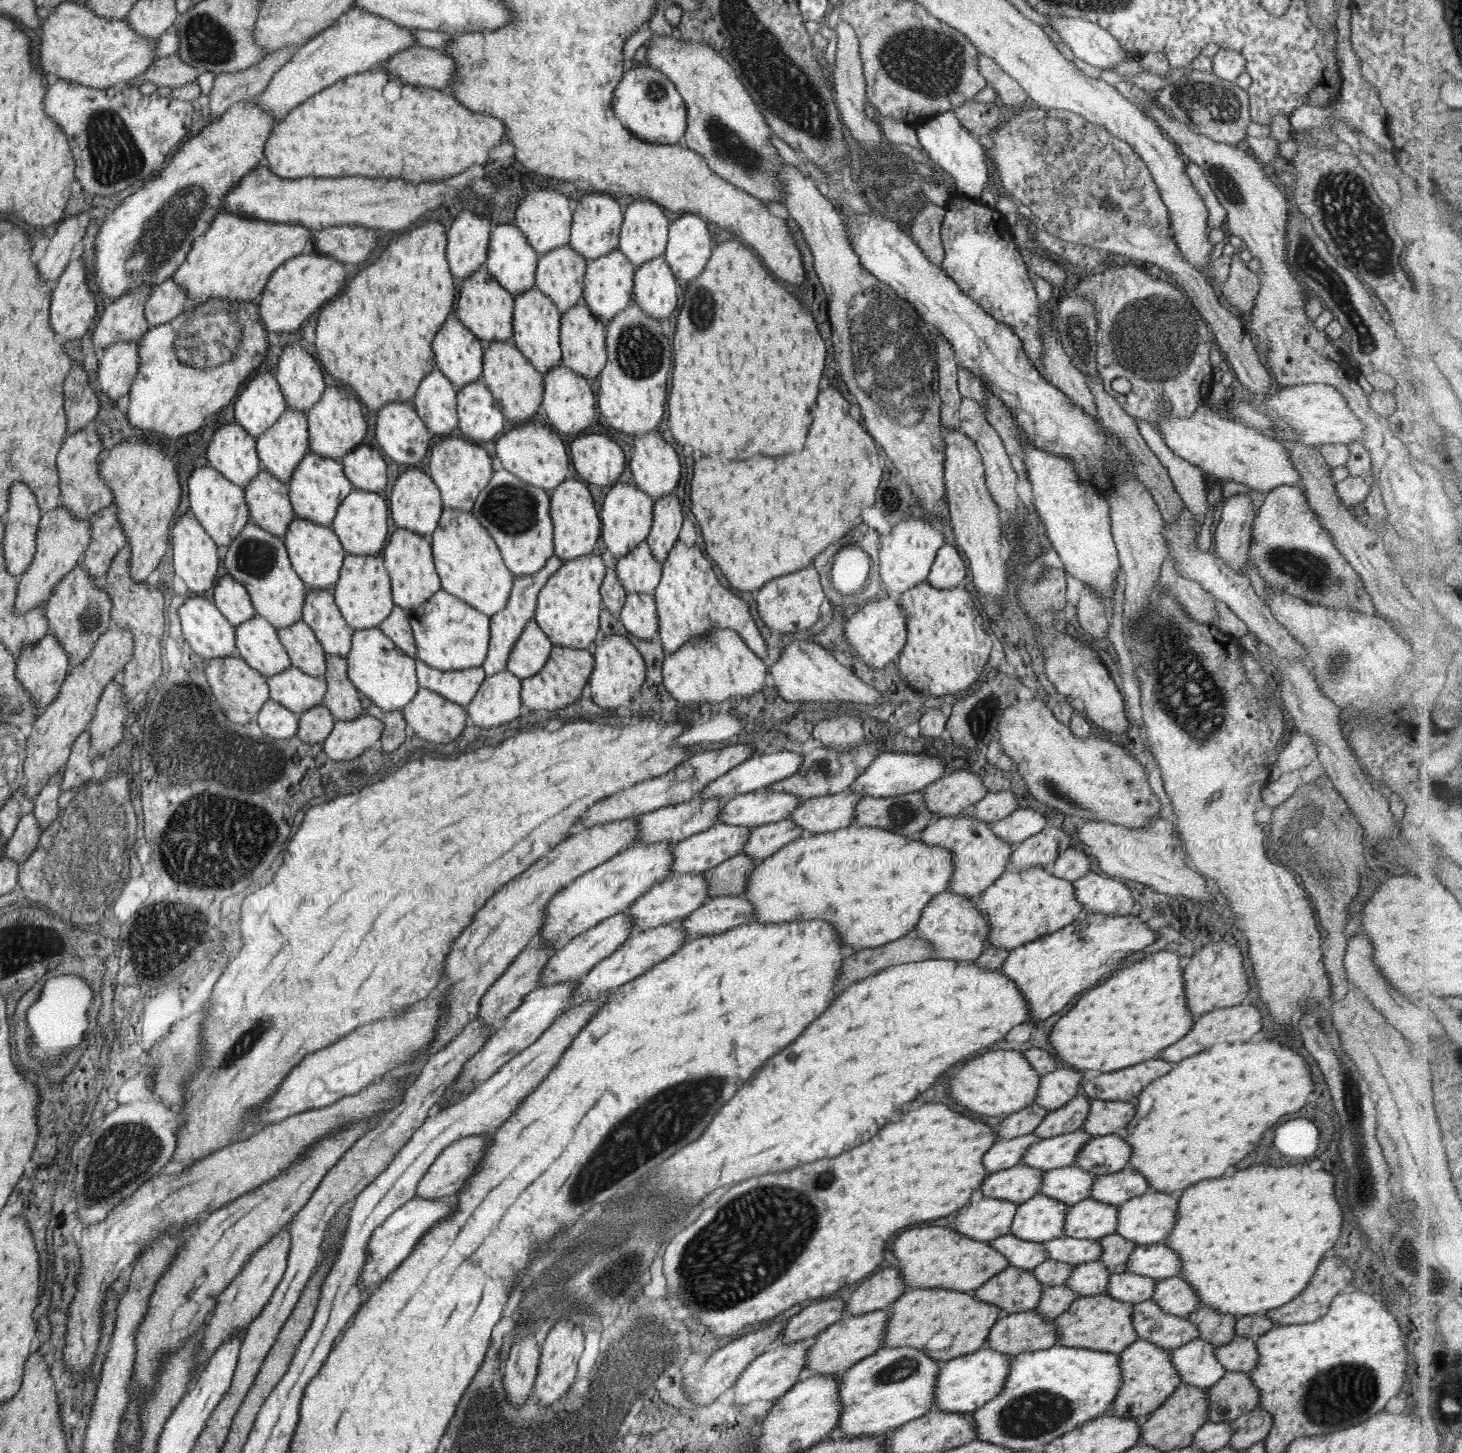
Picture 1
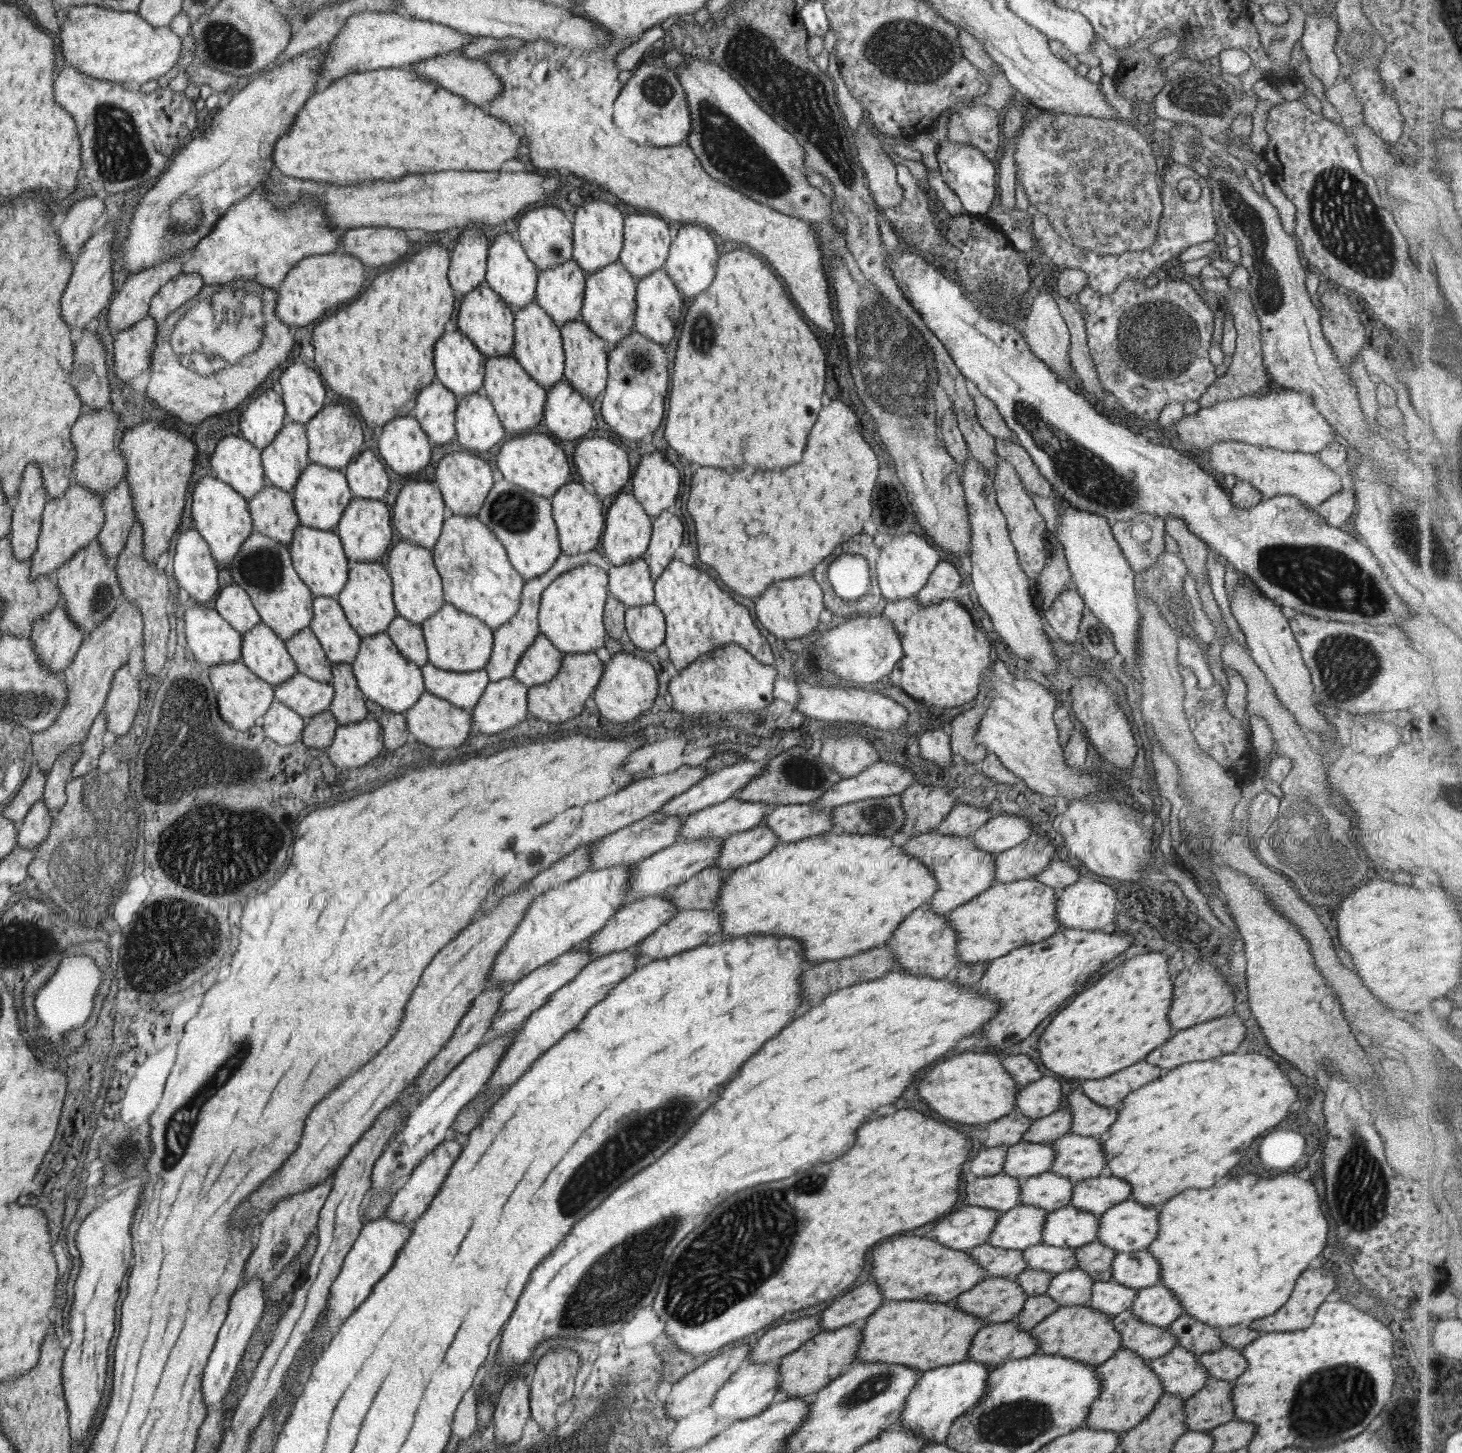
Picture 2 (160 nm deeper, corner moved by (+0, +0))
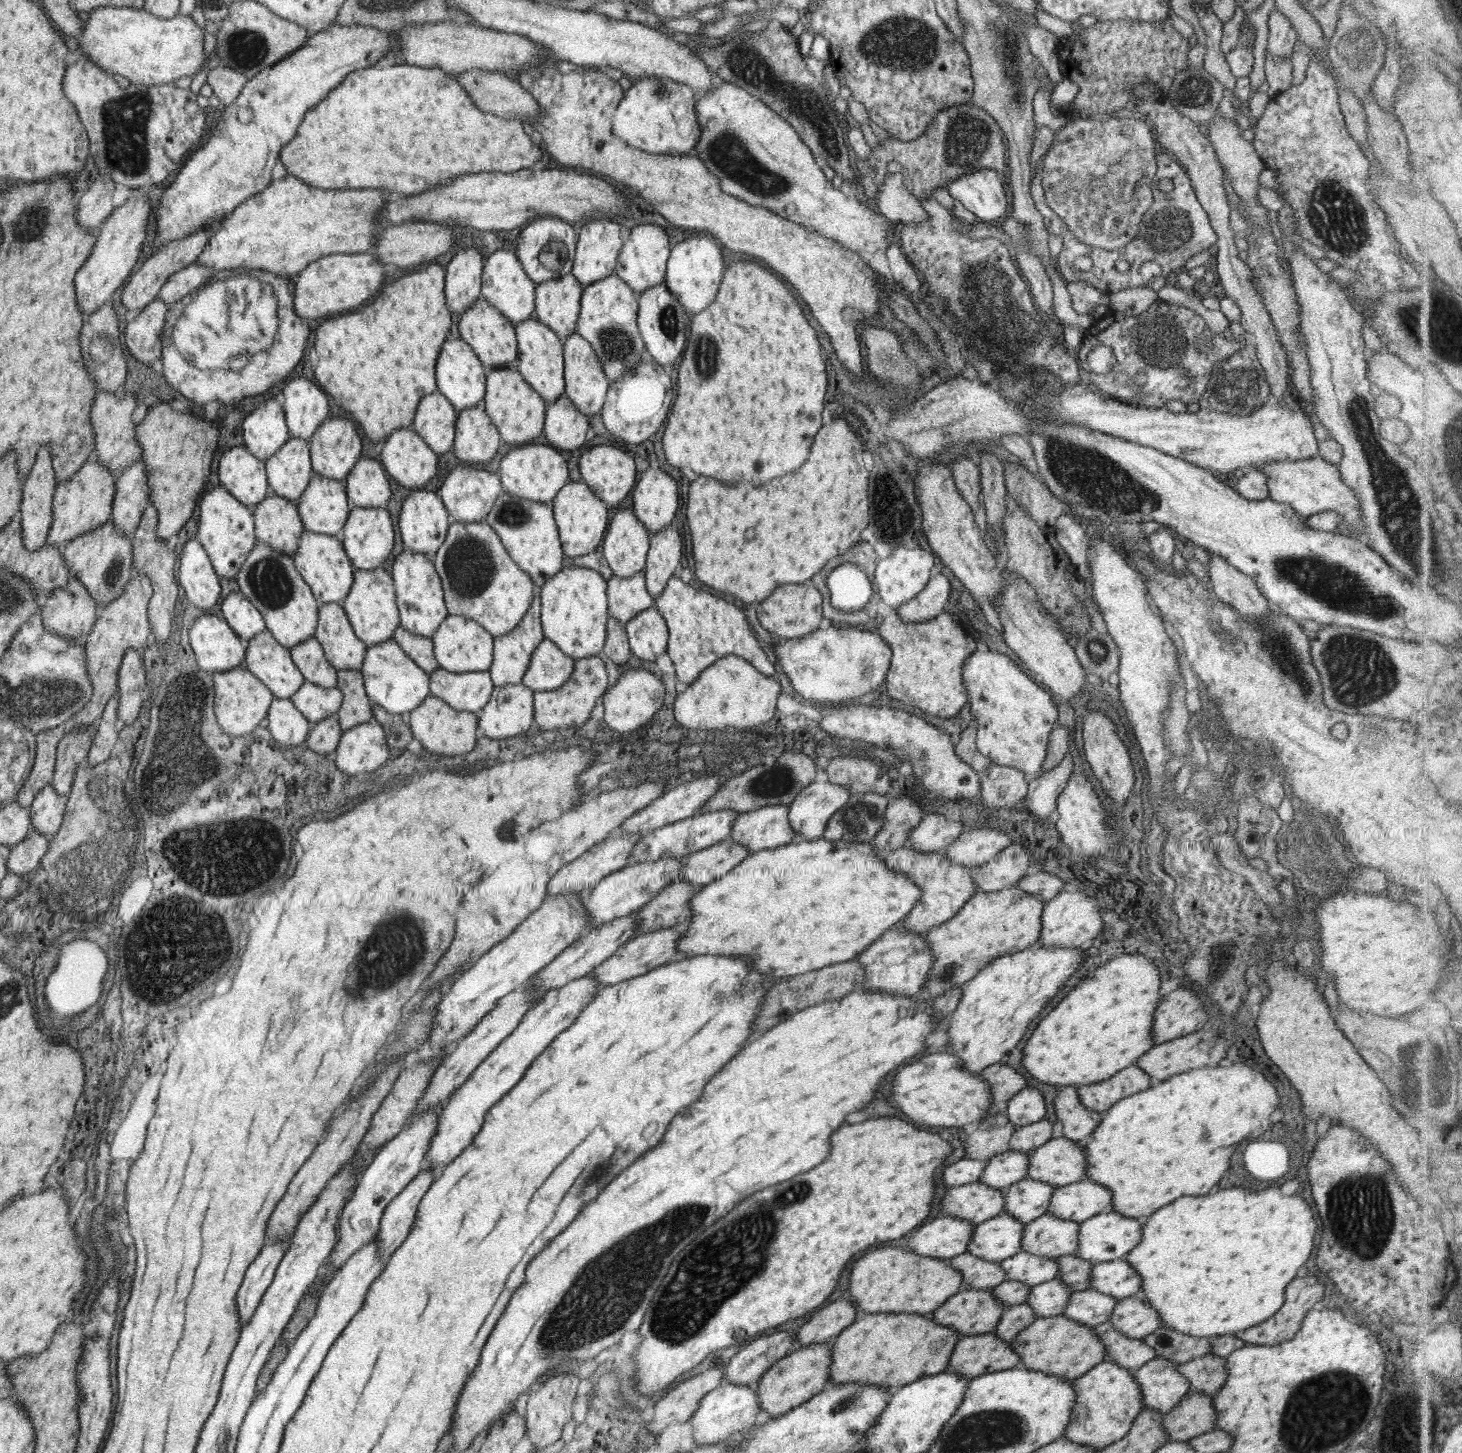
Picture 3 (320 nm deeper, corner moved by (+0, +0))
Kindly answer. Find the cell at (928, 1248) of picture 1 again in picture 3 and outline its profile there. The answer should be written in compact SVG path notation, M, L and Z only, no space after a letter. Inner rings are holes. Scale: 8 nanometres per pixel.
M882 1247L851 1264L843 1296L856 1306L859 1315L901 1312L929 1316L959 1290L962 1290L961 1275L950 1267L948 1259L921 1256L901 1247Z

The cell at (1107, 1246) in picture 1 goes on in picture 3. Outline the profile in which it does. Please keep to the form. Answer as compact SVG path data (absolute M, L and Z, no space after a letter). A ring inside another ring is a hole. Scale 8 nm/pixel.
M1076 1254L1065 1255L1054 1259L1056 1262L1056 1276L1070 1290L1081 1291L1088 1288L1088 1278L1093 1264L1076 1257Z

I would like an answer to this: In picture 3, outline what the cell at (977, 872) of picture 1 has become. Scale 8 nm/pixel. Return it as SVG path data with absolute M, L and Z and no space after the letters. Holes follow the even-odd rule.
M906 846L893 849L884 858L884 865L890 870L904 874L921 891L915 906L902 920L902 927L909 933L927 934L931 928L941 925L952 918L971 898L975 885L971 880L971 870L966 866L946 860L943 850L935 852L917 852Z

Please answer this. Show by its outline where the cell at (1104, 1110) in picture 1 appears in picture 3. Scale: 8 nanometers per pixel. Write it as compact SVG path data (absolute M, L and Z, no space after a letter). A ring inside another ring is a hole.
M1067 1086L1055 1093L1053 1112L1056 1121L1061 1124L1061 1137L1078 1141L1089 1136L1100 1123L1103 1113L1087 1110L1080 1104L1076 1088Z

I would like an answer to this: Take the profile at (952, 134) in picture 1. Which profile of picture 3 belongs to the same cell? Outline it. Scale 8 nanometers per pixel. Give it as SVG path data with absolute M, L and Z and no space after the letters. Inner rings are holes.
M979 169L958 176L946 184L949 196L976 216L977 221L997 224L1005 217L1007 196L1001 180L991 169Z

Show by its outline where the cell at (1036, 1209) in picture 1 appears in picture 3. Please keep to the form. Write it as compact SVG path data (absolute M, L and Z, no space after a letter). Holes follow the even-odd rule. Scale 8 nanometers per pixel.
M1006 1212L974 1226L966 1252L987 1262L1001 1262L1020 1251L1022 1222Z

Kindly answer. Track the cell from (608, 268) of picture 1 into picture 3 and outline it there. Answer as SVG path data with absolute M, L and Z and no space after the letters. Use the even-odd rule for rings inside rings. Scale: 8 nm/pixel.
M611 274L583 287L580 317L574 332L581 335L593 349L601 363L601 370L609 382L634 368L636 362L650 358L636 327L637 295L617 275Z

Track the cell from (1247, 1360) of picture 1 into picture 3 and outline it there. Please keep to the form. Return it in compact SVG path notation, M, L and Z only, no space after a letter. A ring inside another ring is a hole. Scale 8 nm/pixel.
M1210 1353L1177 1365L1176 1371L1188 1380L1189 1392L1203 1393L1209 1398L1222 1388L1226 1377L1224 1359Z

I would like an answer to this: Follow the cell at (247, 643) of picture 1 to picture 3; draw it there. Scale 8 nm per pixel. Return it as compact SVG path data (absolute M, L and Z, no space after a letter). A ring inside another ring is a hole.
M267 628L249 640L244 667L279 699L289 699L305 681L292 661L291 651L281 646Z

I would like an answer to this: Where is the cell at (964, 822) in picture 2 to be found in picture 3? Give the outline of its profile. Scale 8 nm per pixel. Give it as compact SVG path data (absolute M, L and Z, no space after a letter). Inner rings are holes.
M923 814L921 820L909 831L904 846L917 852L935 852L949 846L963 831L957 820L946 819L943 815Z

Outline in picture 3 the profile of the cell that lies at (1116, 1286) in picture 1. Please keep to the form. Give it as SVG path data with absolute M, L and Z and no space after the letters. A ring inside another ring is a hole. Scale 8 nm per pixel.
M1090 1288L1073 1291L1062 1310L1062 1315L1083 1326L1094 1327L1108 1320L1115 1301L1114 1298Z

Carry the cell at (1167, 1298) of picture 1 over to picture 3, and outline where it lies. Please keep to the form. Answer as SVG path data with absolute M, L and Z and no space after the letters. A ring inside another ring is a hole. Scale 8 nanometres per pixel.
M1138 1293L1116 1300L1107 1321L1114 1330L1133 1340L1152 1334L1161 1324L1158 1314Z

